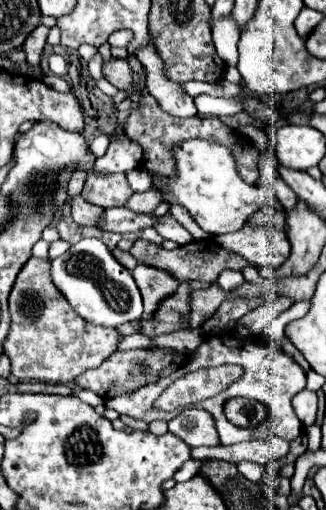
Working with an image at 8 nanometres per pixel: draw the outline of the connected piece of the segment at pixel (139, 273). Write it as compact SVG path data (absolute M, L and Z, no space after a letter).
M138 265L132 271L132 277L142 293L142 299L144 299L142 319L150 321L154 317L156 309L160 307L160 303L164 299L168 299L172 293L176 293L178 281L174 277L168 277L168 273L152 269L148 265Z

